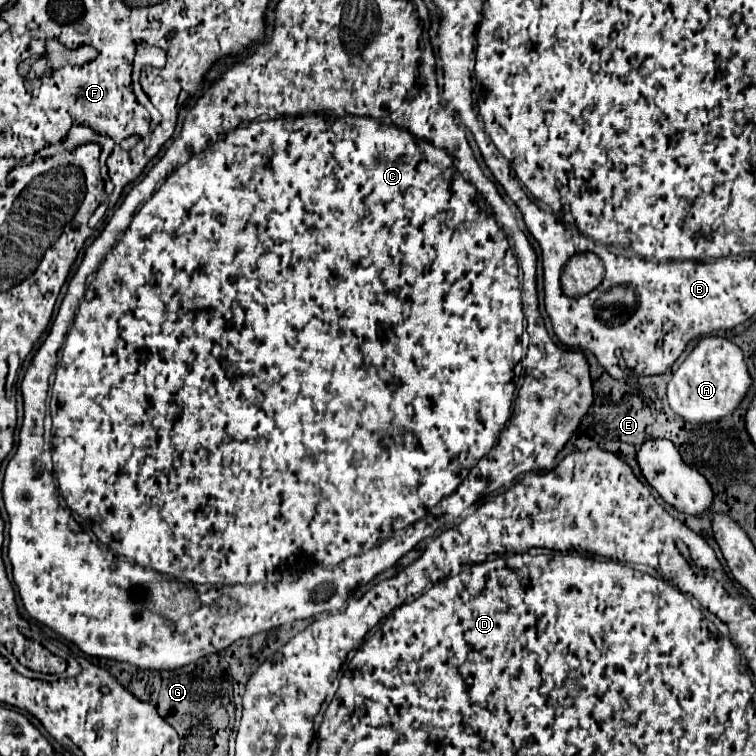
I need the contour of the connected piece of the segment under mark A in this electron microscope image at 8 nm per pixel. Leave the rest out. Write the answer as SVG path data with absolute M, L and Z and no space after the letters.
M708 336L702 338L688 358L680 364L668 384L668 404L688 424L718 422L740 406L754 380L748 372L742 350L726 338Z

